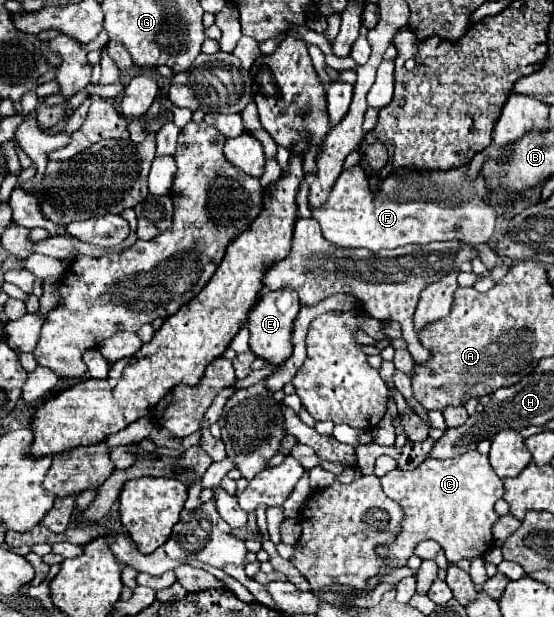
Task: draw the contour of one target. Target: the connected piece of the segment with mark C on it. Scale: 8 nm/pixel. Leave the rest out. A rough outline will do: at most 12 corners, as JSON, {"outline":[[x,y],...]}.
{"outline":[[482,453],[426,459],[380,483],[402,507],[378,549],[406,567],[420,541],[450,563],[492,547],[502,479]]}

